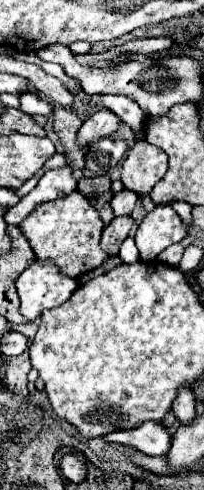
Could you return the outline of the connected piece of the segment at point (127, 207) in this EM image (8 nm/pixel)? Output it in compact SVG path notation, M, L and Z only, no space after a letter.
M123 189L121 193L117 193L117 195L111 199L113 215L115 215L115 217L119 217L119 215L131 215L137 199L139 199L139 195L133 193L133 191L127 191L127 189Z

